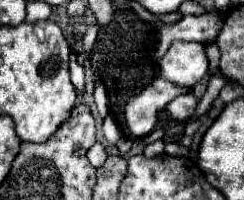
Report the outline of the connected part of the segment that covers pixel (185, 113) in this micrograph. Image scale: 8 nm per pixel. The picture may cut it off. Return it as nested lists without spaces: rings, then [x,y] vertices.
[[[186,93],[186,95],[176,97],[174,101],[170,101],[170,105],[166,105],[166,113],[174,121],[184,121],[186,117],[190,117],[194,113],[196,105],[198,105],[198,99],[192,93]]]

